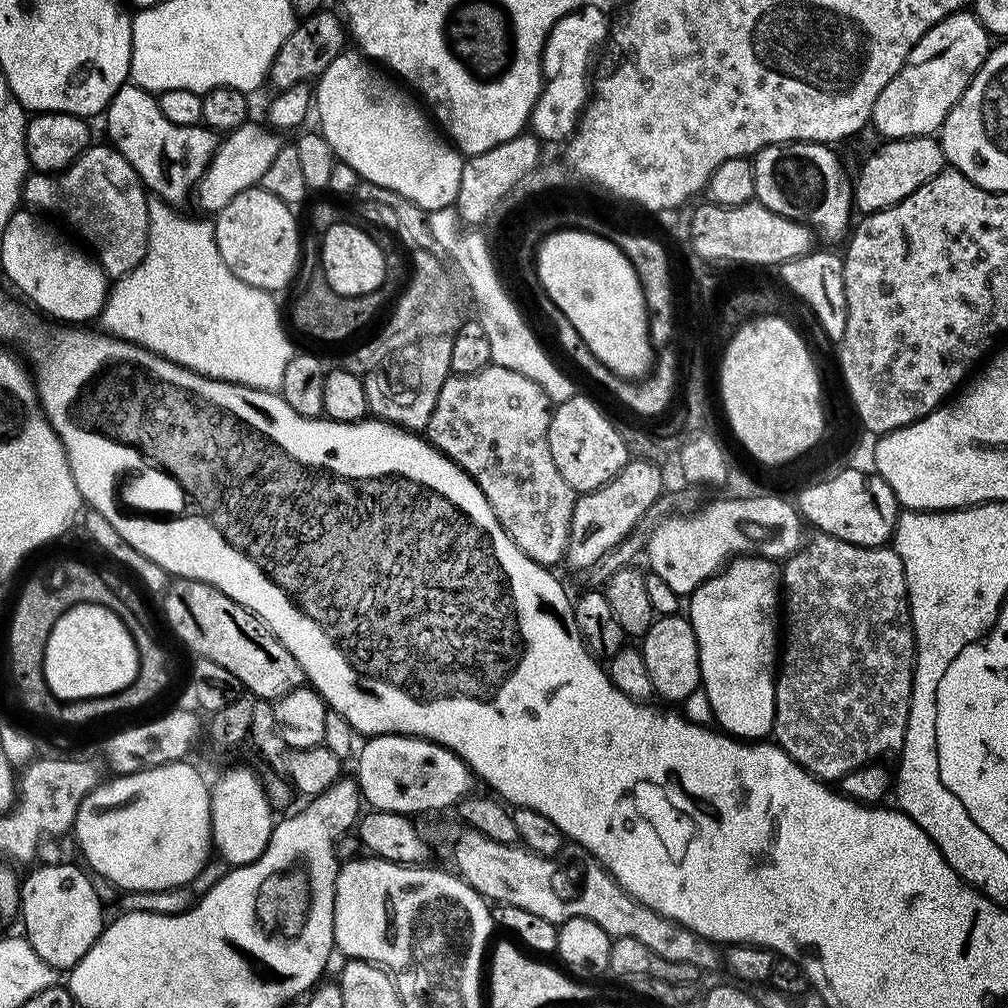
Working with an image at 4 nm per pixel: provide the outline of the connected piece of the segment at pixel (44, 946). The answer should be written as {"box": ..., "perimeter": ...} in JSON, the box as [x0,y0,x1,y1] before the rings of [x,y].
{"box":[18,864,106,970],"perimeter":[[[48,864],[45,868],[35,868],[25,880],[23,877],[20,884],[18,916],[24,919],[23,939],[33,947],[38,958],[53,969],[71,970],[75,964],[82,962],[82,958],[86,958],[86,950],[90,950],[104,932],[106,917],[100,896],[92,885],[93,877],[83,867]]]}

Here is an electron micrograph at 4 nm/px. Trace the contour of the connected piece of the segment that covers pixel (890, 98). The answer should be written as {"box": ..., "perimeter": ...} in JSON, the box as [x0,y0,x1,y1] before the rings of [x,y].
{"box":[870,10,990,140],"perimeter":[[[961,10],[944,16],[910,50],[908,61],[886,82],[886,90],[878,94],[870,121],[884,140],[911,136],[930,136],[944,127],[948,111],[976,77],[990,51],[989,32],[976,17],[975,11]]]}

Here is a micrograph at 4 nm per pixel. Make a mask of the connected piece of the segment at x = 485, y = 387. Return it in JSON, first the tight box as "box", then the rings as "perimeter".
{"box":[427,364,577,566],"perimeter":[[[497,364],[478,370],[474,374],[449,375],[448,381],[438,390],[438,402],[434,402],[432,415],[428,417],[427,439],[443,456],[449,456],[486,494],[498,522],[510,534],[510,538],[534,562],[556,566],[565,559],[570,538],[570,518],[574,514],[577,493],[558,474],[554,458],[550,454],[548,431],[554,405],[548,395],[526,374],[503,368]]]}

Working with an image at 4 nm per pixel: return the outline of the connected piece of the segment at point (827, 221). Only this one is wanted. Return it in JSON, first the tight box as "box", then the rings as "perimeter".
{"box":[751,142,854,241],"perimeter":[[[807,142],[766,146],[761,152],[757,152],[755,156],[751,157],[754,170],[754,190],[756,191],[755,199],[782,218],[790,218],[797,220],[799,224],[808,225],[819,239],[821,236],[824,240],[841,239],[840,241],[843,241],[849,235],[850,225],[853,223],[854,205],[850,172],[848,176],[843,162],[836,157],[836,150],[835,147],[827,144]]]}

